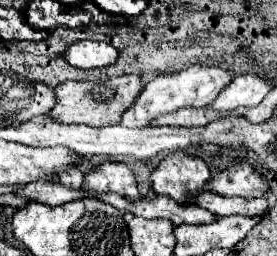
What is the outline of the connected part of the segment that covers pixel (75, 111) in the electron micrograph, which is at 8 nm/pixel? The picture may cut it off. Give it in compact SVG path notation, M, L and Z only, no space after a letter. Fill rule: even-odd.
M127 74L119 78L99 80L99 82L77 82L67 80L55 88L57 104L51 110L51 116L57 122L65 124L87 124L93 128L103 128L105 124L119 124L125 110L135 102L143 90L143 80L139 74Z

